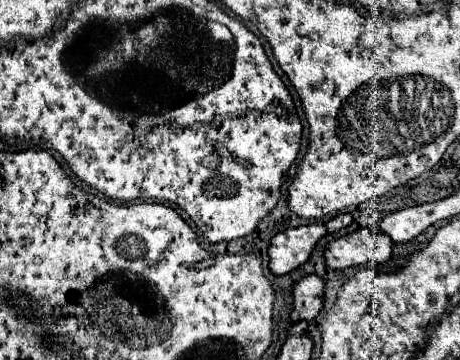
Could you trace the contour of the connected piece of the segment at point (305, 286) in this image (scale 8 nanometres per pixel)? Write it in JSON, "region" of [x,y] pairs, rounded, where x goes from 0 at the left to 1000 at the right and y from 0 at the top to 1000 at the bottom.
{"region":[[[663,764],[637,803],[641,858],[633,869],[633,892],[680,892],[702,858],[702,814],[707,781],[693,764]]]}

